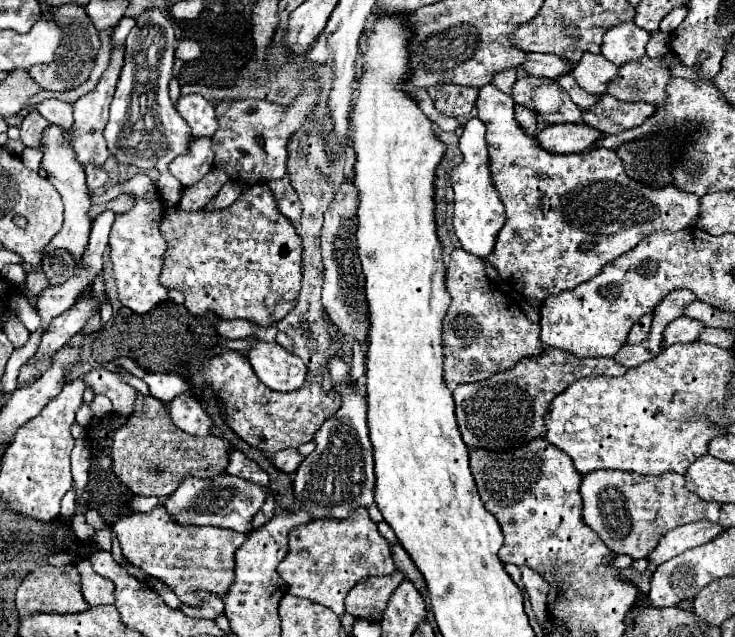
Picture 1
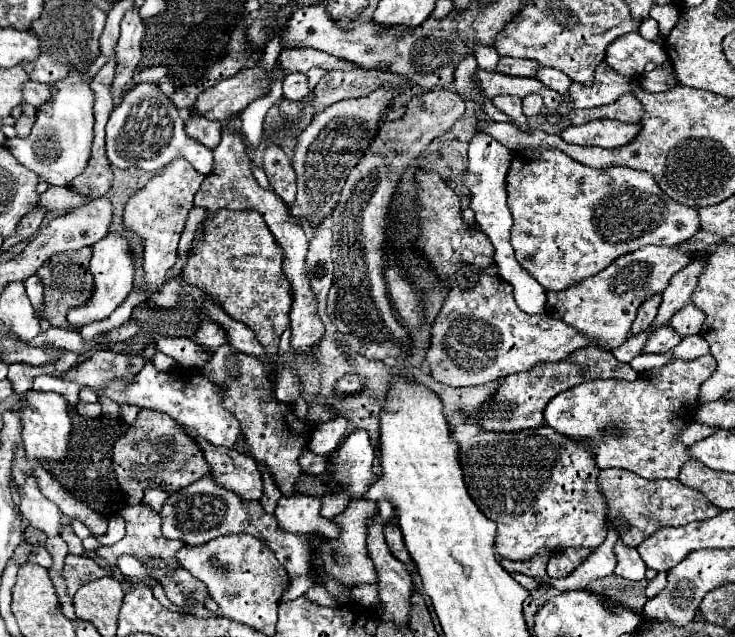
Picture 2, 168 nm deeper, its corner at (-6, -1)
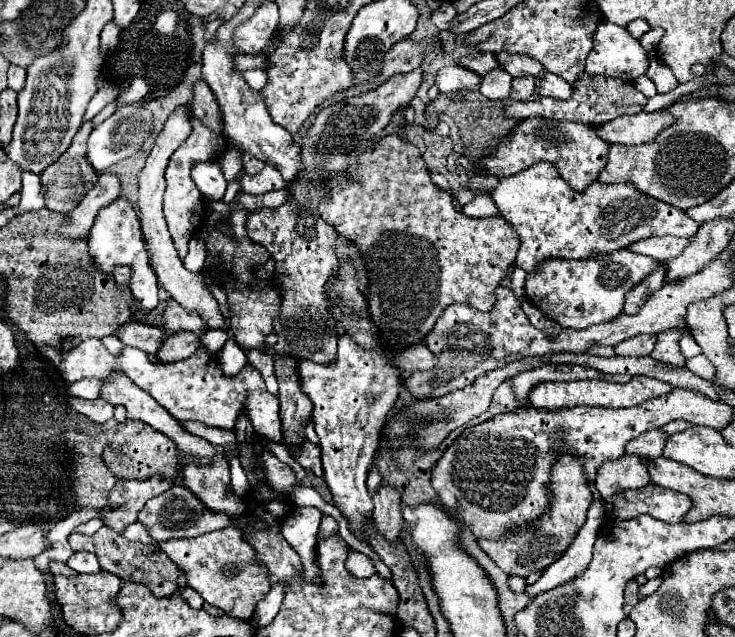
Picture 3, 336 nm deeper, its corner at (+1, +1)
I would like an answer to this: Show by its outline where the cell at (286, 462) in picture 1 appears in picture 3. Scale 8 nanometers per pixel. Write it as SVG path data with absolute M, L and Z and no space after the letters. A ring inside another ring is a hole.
M305 442L299 450L293 452L293 458L307 470L313 472L315 476L323 476L323 468L321 468L321 450L319 446Z

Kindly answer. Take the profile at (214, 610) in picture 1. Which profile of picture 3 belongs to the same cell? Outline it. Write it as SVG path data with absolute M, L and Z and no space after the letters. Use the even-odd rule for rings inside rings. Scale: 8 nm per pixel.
M105 526L101 530L97 530L93 536L83 536L83 534L69 536L69 544L71 544L73 552L95 554L99 558L99 564L105 570L117 574L121 580L145 584L155 596L167 596L167 594L175 592L175 578L179 576L179 568L155 544L143 544L143 542L127 540L125 536L115 534L115 530L107 530Z

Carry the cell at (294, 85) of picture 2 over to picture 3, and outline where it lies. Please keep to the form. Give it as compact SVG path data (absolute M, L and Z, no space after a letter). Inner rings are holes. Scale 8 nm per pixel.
M259 68L245 70L245 72L243 72L243 78L245 78L245 82L247 82L253 90L261 90L261 88L267 84L267 74L265 74L265 70L259 70Z

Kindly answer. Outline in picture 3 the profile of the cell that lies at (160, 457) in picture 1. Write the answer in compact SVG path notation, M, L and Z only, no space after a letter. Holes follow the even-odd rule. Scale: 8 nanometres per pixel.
M125 420L119 430L109 432L107 446L103 452L103 460L111 472L117 474L117 478L151 478L151 474L167 474L169 478L177 474L177 446L171 438L157 432L155 428L139 422L139 420Z

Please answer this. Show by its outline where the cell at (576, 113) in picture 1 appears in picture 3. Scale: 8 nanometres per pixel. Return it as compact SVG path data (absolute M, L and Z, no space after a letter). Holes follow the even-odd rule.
M453 64L441 68L435 76L435 86L439 92L471 92L479 90L479 76L475 72L467 72L467 68Z

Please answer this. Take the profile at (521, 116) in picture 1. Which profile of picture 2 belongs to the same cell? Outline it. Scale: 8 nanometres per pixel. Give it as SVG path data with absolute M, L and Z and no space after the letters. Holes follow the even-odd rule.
M526 96L522 102L524 102L524 114L528 118L538 116L542 112L542 108L544 108L544 102L542 102L540 96Z

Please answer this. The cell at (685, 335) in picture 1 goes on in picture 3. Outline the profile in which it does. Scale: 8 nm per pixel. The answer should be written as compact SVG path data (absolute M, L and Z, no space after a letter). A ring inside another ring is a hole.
M639 334L635 338L619 342L615 346L615 354L619 354L619 356L649 356L651 350L655 348L655 340L657 340L657 336Z

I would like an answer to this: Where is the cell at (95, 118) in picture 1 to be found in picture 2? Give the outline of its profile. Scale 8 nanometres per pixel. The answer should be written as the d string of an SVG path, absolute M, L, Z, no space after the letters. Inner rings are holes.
M132 8L132 12L126 12L120 24L120 38L116 46L116 72L112 82L112 100L118 104L122 100L122 92L126 84L134 78L136 66L142 60L142 38L144 38L144 24L138 16L138 12Z

